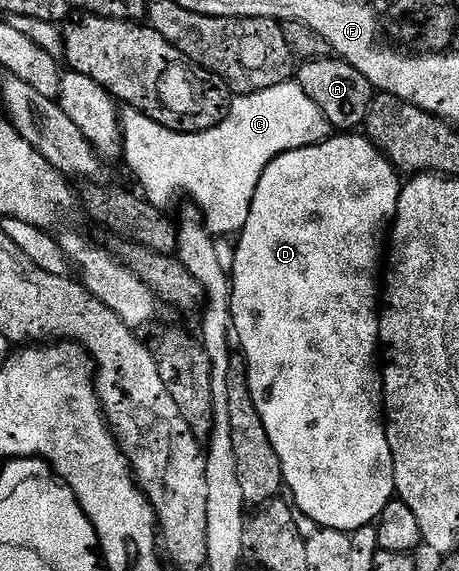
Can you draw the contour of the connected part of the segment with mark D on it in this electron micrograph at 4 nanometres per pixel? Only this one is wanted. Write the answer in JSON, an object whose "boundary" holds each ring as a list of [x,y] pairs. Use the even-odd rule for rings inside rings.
{"boundary":[[[334,134],[322,140],[319,144],[313,144],[307,148],[280,154],[264,170],[264,174],[260,178],[260,186],[256,186],[256,194],[252,198],[252,210],[248,214],[248,222],[242,227],[242,231],[237,237],[237,240],[239,240],[238,249],[234,252],[234,268],[232,264],[232,287],[230,289],[230,297],[232,298],[232,332],[236,337],[237,347],[238,344],[242,347],[240,352],[246,362],[246,381],[250,387],[252,402],[256,406],[260,422],[264,422],[264,430],[268,430],[268,438],[271,440],[272,446],[275,448],[275,452],[279,455],[280,462],[282,463],[284,484],[288,492],[290,488],[291,497],[289,496],[289,499],[292,501],[293,507],[297,509],[305,519],[311,520],[318,528],[331,528],[332,530],[340,530],[347,534],[353,534],[357,528],[374,524],[375,521],[377,521],[378,515],[384,510],[384,506],[388,506],[388,502],[395,499],[396,496],[394,491],[394,459],[392,458],[392,450],[388,446],[388,438],[386,437],[382,374],[380,371],[380,363],[378,364],[378,356],[380,360],[378,317],[380,315],[380,269],[384,264],[384,249],[388,244],[388,233],[391,231],[394,215],[398,212],[398,199],[402,193],[402,186],[403,181],[400,179],[398,169],[390,163],[390,159],[387,158],[383,152],[379,152],[371,140],[367,140],[365,135],[362,134]]]}

